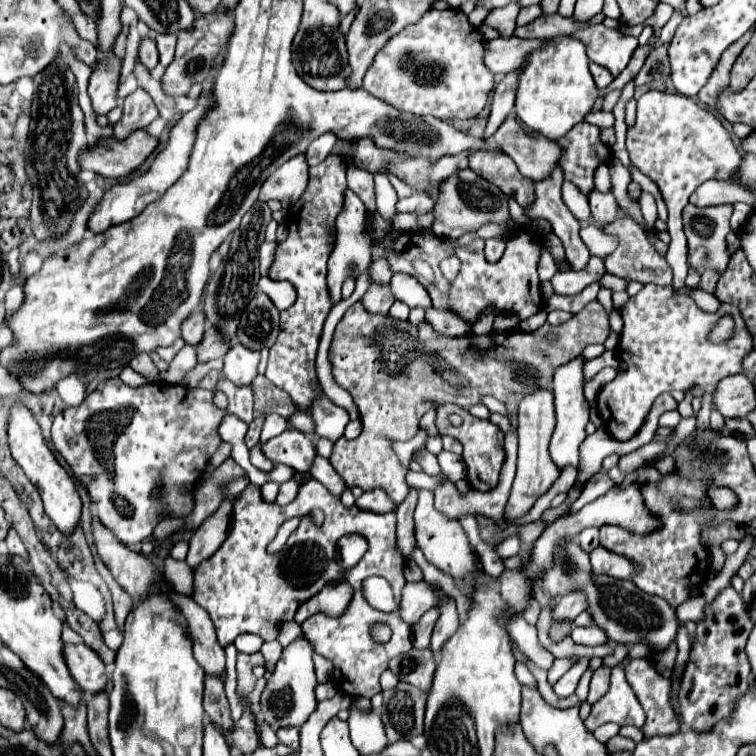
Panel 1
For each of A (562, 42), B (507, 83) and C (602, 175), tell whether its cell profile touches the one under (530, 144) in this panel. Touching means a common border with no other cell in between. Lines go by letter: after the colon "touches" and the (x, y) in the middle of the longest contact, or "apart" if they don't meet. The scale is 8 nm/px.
A: touches (533, 133)
B: touches (498, 127)
C: apart

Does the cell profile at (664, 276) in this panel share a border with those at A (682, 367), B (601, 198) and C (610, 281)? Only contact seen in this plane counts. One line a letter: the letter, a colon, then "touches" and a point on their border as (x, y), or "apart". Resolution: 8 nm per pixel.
A: touches (657, 284)
B: touches (611, 221)
C: touches (617, 276)

